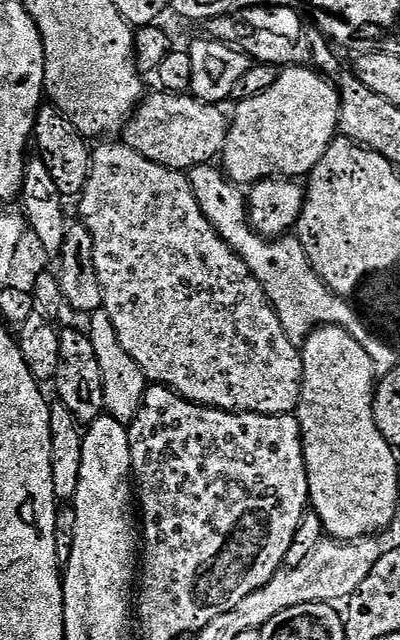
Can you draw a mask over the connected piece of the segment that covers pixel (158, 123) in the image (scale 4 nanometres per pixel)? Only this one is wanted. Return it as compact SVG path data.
M163 93L143 96L132 116L125 122L125 144L130 145L144 159L160 163L160 167L189 171L209 165L221 154L230 130L230 117L221 104L209 105L197 101L190 93Z

